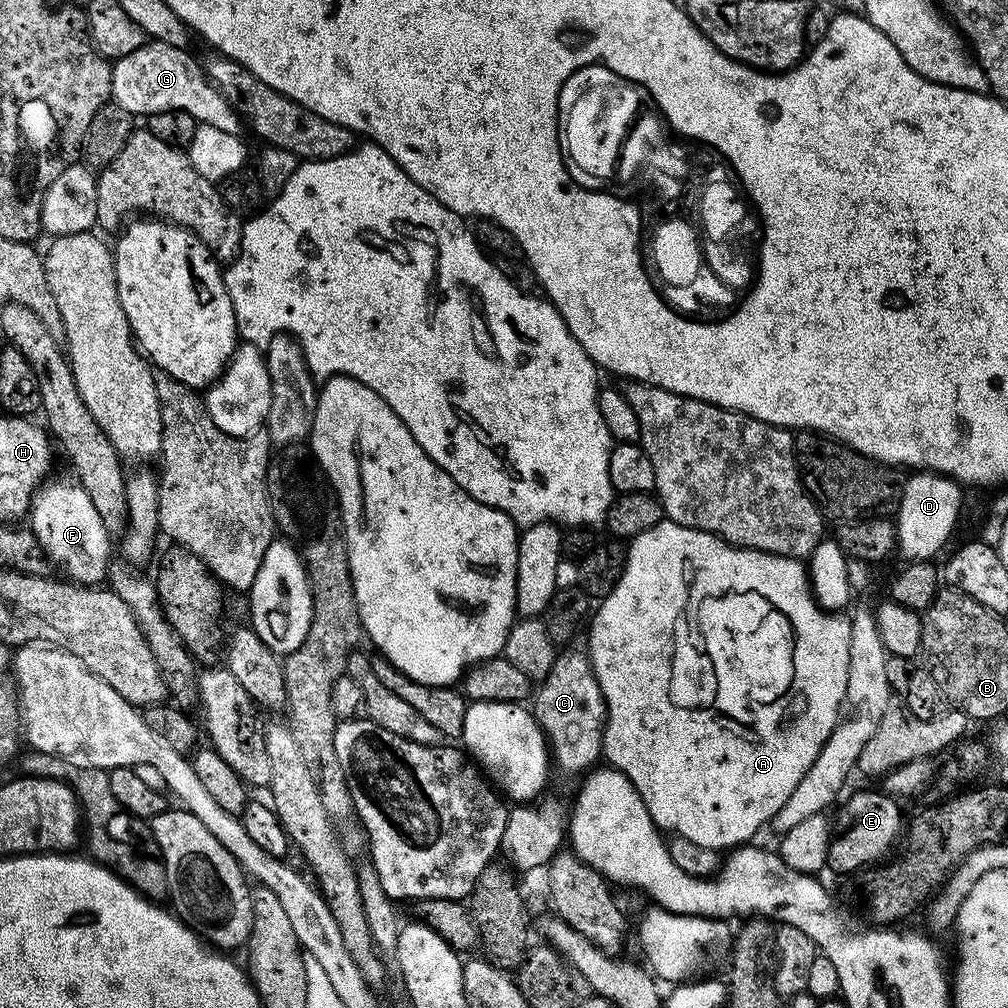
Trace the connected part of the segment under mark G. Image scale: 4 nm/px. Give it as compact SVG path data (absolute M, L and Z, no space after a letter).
M149 39L133 53L112 64L111 99L136 118L147 118L159 112L184 112L200 124L239 133L242 128L240 117L213 86L205 69L201 65L199 68L188 54L183 48Z

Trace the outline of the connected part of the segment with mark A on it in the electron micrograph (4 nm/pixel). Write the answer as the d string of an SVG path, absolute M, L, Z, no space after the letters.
M667 518L660 521L658 526L654 526L650 530L646 530L642 534L632 537L626 548L628 561L624 567L622 578L618 582L618 586L614 586L611 594L605 600L599 601L597 610L591 617L590 625L592 629L588 632L588 644L586 643L586 651L592 660L592 669L598 678L598 686L604 695L604 701L608 707L608 723L604 726L604 751L603 759L607 761L613 768L617 768L619 772L626 778L630 778L630 782L638 790L638 794L642 798L642 802L646 806L646 810L650 814L650 818L656 823L657 828L668 834L675 834L682 838L690 838L690 842L698 842L698 846L706 846L717 850L731 850L737 846L744 846L749 843L748 840L760 827L767 825L774 814L778 814L778 810L782 810L782 806L786 802L786 798L790 798L790 794L794 794L794 786L798 786L798 782L802 782L802 778L806 774L806 770L810 770L810 766L814 762L814 758L818 758L818 754L822 750L824 743L830 738L832 729L838 723L838 715L836 716L836 700L838 704L838 684L836 688L836 667L845 665L848 660L848 651L850 650L850 638L852 637L851 619L844 614L837 614L832 610L825 610L816 603L816 598L812 594L812 586L808 570L803 559L795 556L772 556L768 552L759 552L753 548L734 548L728 544L720 536L715 536L709 532L703 532L697 528L687 528L681 524L676 524Z

